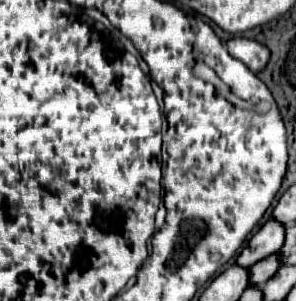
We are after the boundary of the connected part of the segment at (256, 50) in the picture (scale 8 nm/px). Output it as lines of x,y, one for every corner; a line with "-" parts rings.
234,37
226,43
228,53
236,59
240,59
252,73
258,73
266,67
268,59
270,59
270,51
260,45
254,39
246,39
246,37

